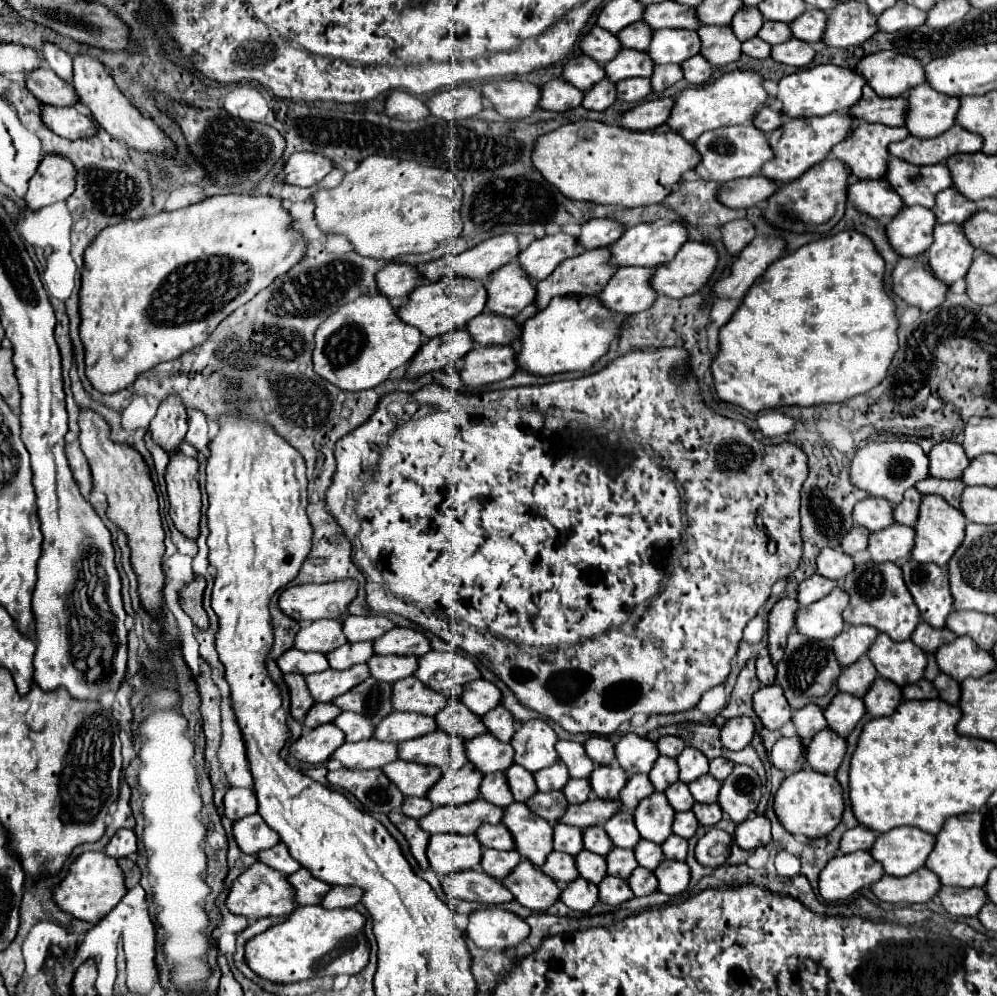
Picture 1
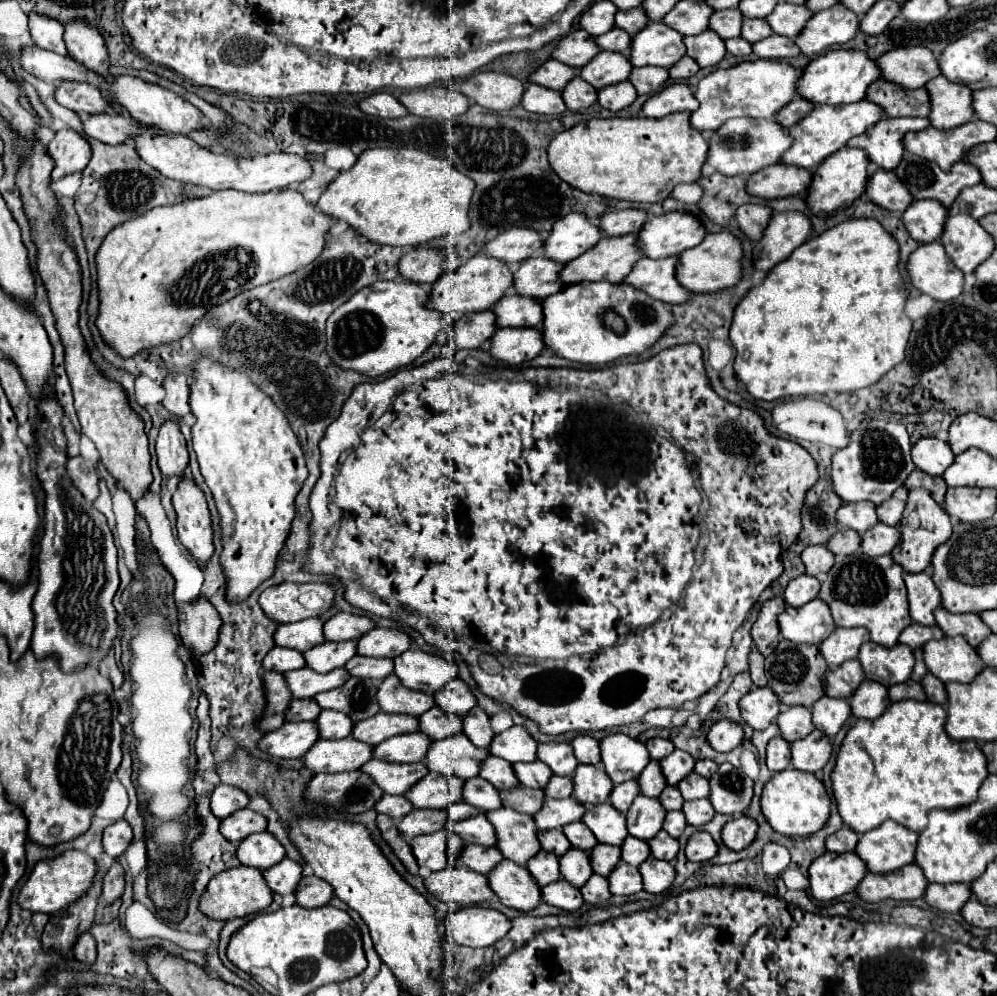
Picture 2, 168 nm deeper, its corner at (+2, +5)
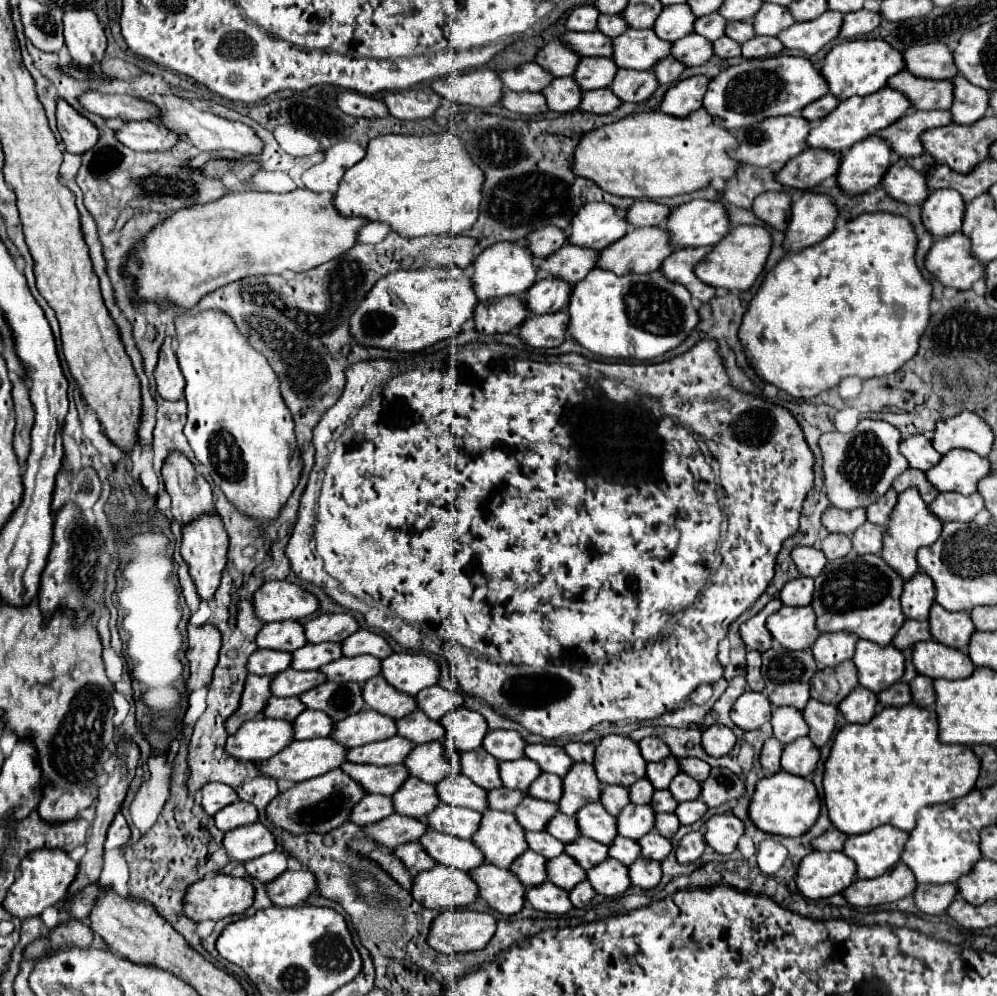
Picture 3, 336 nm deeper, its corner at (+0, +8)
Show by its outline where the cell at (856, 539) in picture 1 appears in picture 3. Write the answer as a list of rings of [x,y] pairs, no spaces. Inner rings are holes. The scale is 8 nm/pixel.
[[[831,533],[821,541],[821,551],[825,553],[825,557],[829,561],[845,557],[851,551],[851,539],[847,535],[839,535],[839,533]]]

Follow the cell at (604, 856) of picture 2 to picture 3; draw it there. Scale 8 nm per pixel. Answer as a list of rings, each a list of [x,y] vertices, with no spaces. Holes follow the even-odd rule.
[[[577,837],[575,843],[567,843],[565,853],[575,859],[583,869],[591,869],[609,857],[607,845],[599,845],[597,841],[591,841],[587,837]]]

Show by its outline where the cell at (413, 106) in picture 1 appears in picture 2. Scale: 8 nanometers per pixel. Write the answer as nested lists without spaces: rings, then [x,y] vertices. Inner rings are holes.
[[[377,92],[371,94],[369,98],[365,98],[359,108],[365,114],[375,114],[379,118],[401,118],[401,116],[409,116],[405,112],[405,106],[397,100],[397,96],[389,94],[389,92]]]

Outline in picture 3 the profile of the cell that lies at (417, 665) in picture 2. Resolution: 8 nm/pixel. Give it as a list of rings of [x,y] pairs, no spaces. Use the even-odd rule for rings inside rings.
[[[391,653],[381,661],[381,675],[397,691],[417,695],[439,681],[439,665],[425,655]]]

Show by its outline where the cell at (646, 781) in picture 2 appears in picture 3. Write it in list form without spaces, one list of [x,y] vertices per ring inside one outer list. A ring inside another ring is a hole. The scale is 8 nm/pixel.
[[[643,777],[643,779],[635,781],[635,785],[629,787],[629,801],[635,805],[645,805],[651,801],[653,791],[655,791],[653,785],[649,781],[645,781],[645,777]]]

